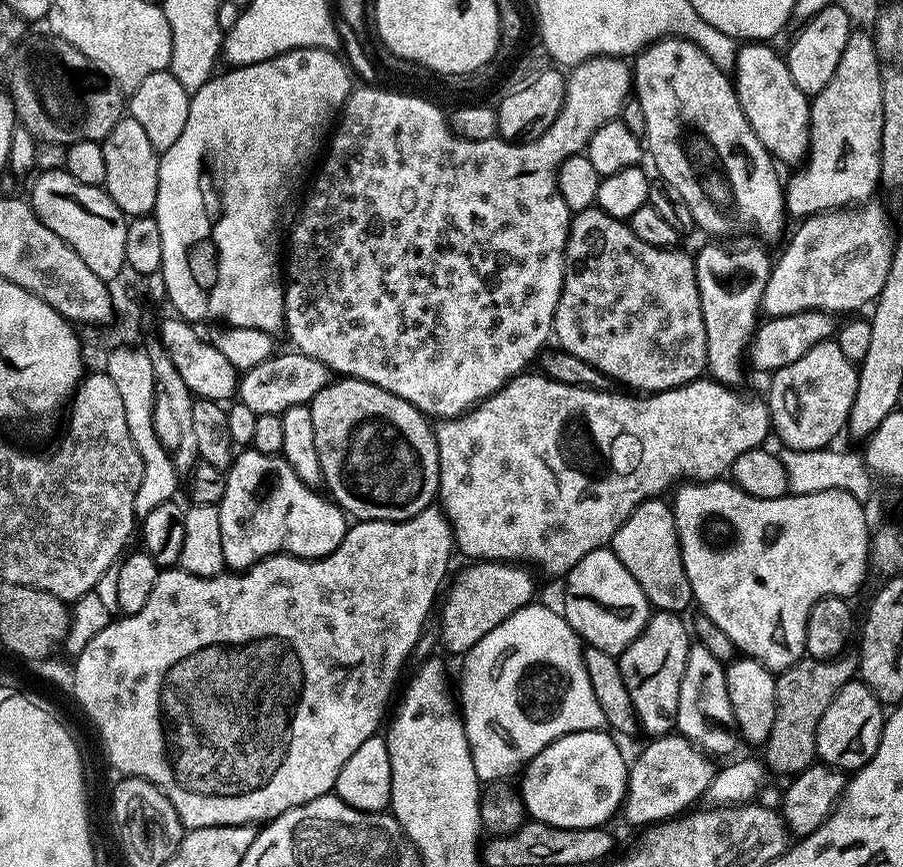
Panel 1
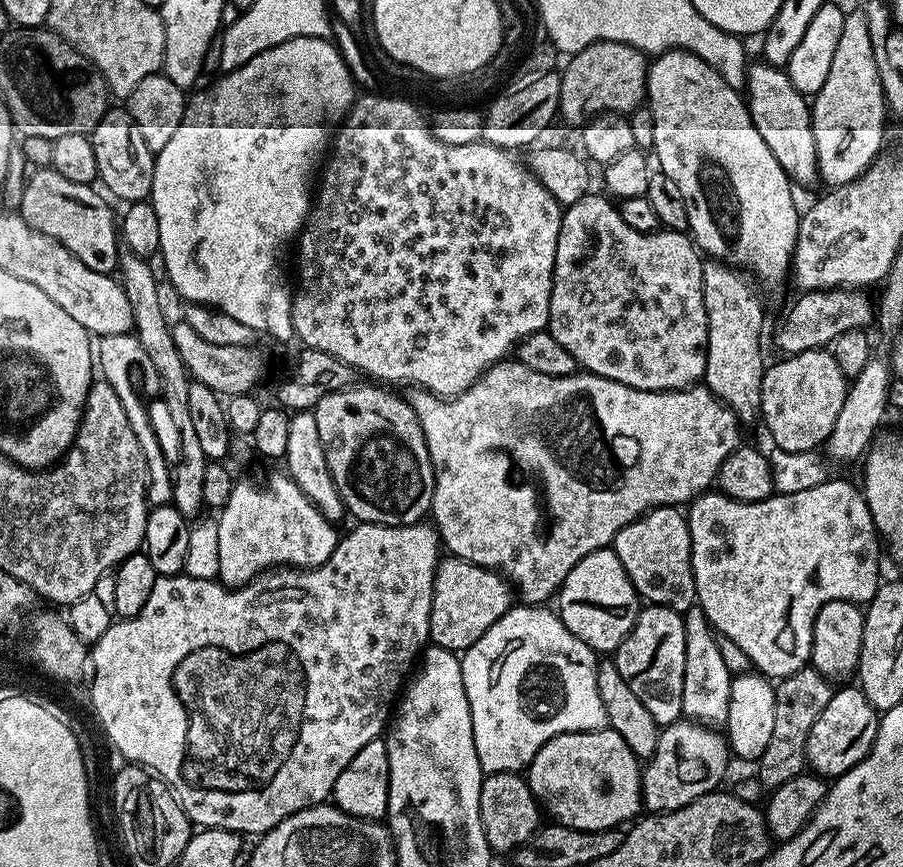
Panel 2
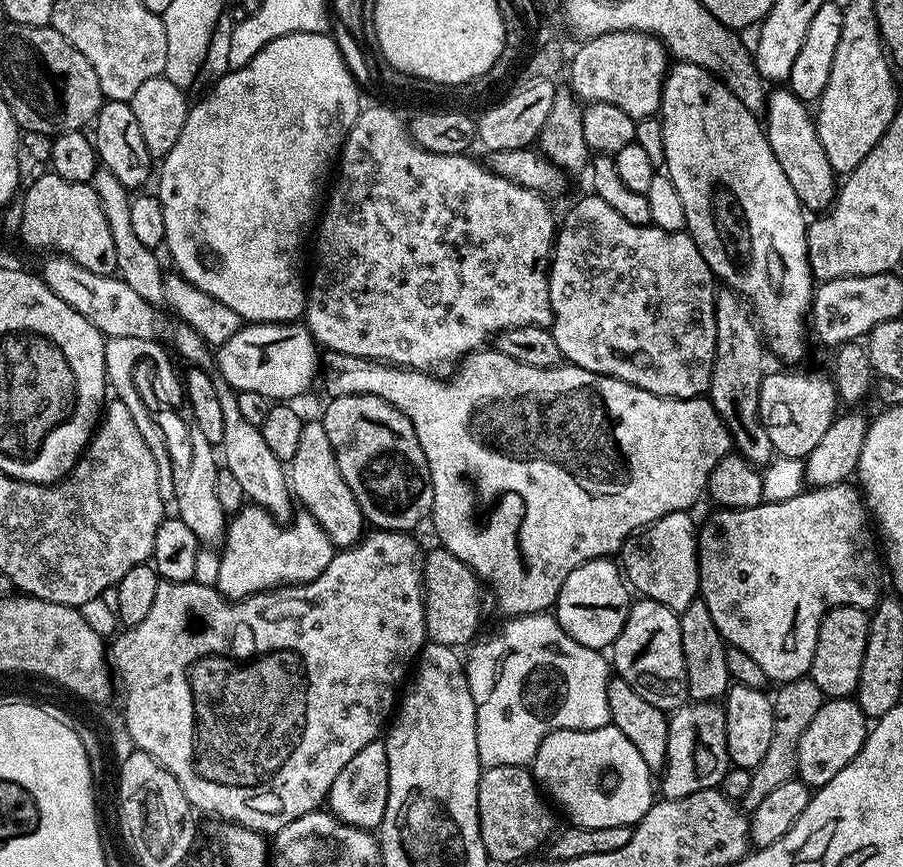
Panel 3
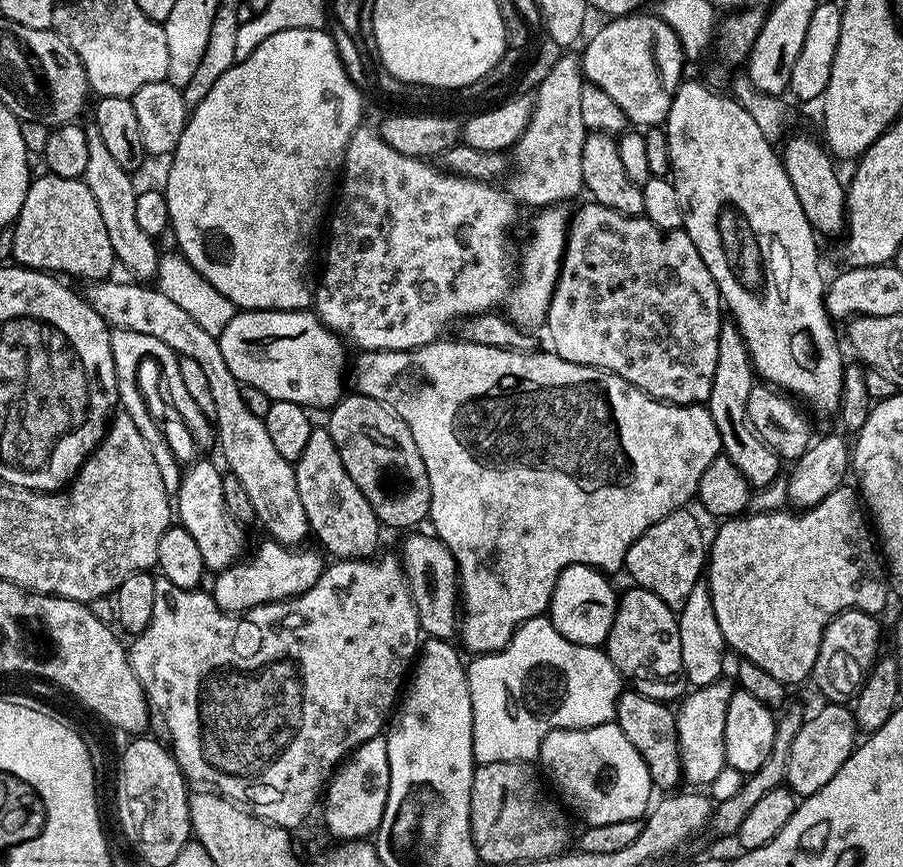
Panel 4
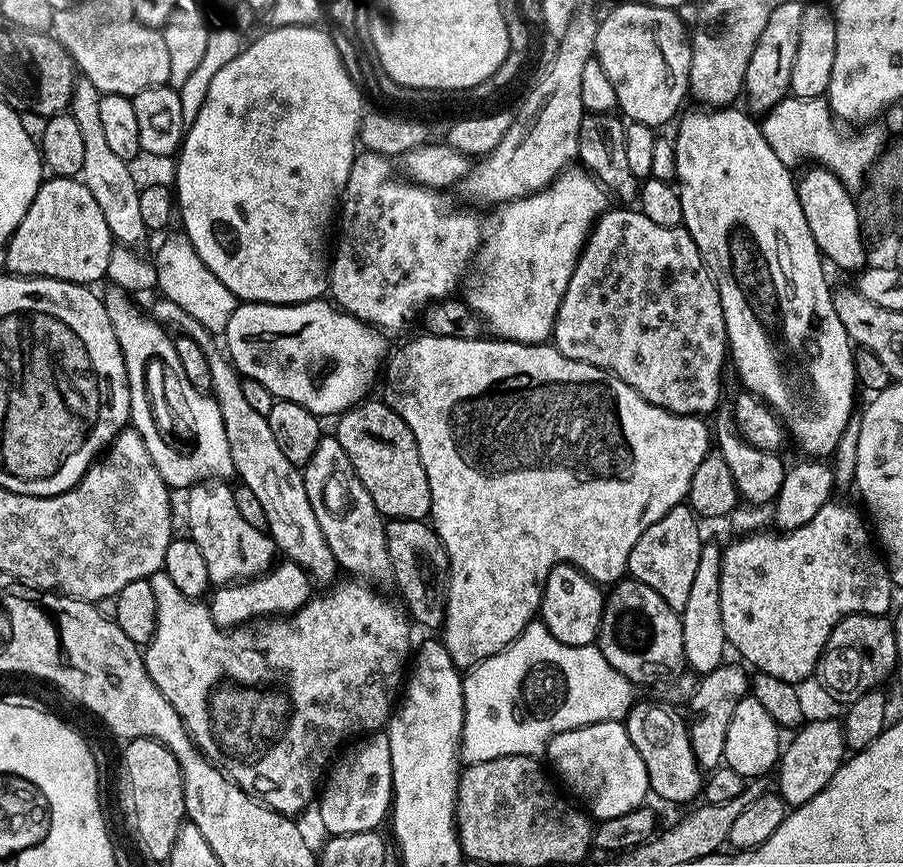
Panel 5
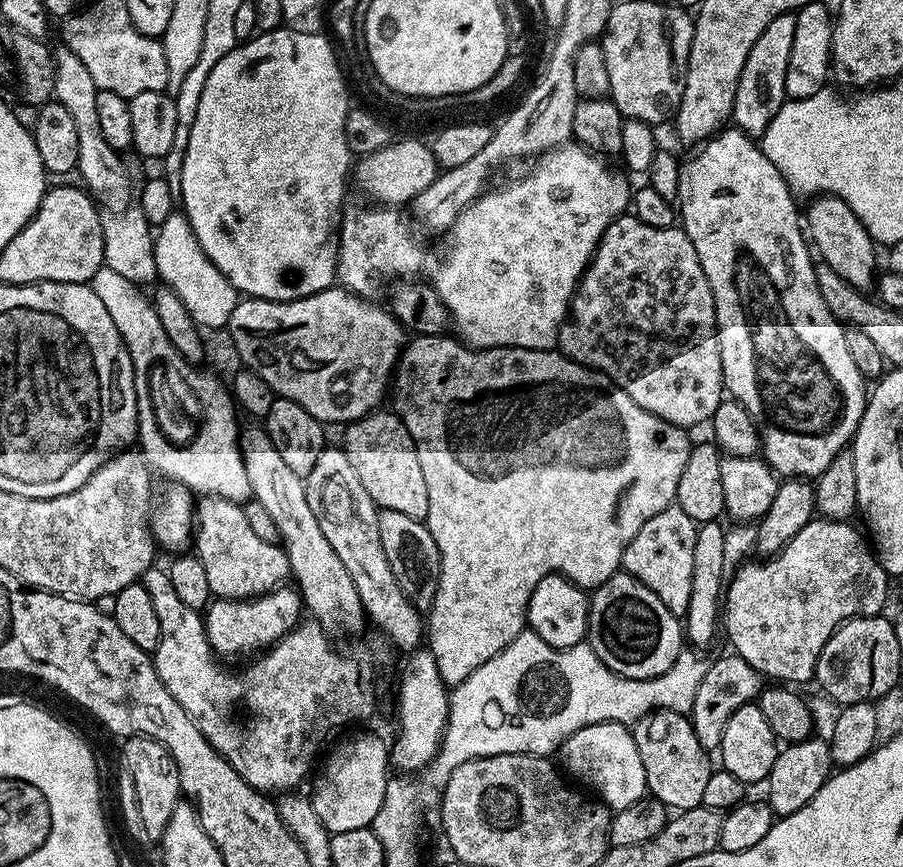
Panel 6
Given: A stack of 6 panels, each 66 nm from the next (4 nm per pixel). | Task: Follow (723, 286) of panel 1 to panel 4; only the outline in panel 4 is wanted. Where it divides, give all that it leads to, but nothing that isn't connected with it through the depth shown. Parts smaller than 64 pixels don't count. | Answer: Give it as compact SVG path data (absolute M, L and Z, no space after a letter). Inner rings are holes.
M721 323L718 334L718 366L714 366L714 386L710 386L710 398L706 407L710 410L710 418L714 418L714 426L718 426L723 455L728 456L730 462L738 466L738 470L742 470L742 478L746 478L748 485L757 489L781 479L782 457L770 446L766 446L746 414L746 400L750 398L753 383L752 359L746 350L742 334L735 323Z

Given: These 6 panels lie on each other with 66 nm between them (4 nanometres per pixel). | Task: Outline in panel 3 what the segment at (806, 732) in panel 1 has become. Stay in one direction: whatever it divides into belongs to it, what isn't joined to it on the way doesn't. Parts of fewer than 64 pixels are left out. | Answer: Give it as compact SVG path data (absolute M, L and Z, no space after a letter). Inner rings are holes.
M810 678L789 680L781 683L780 688L774 692L772 700L772 713L774 714L774 734L770 737L770 746L762 762L754 770L750 788L742 801L742 808L745 813L750 814L762 802L762 798L769 796L773 790L778 790L782 782L793 779L796 776L798 766L798 742L802 742L802 734L806 734L806 726L814 722L814 714L825 702L825 694L818 685Z

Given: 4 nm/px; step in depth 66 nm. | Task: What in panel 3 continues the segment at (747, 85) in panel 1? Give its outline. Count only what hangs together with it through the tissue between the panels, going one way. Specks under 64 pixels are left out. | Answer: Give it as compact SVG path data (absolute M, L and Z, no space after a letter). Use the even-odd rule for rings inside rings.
M777 87L768 93L762 127L768 135L770 150L774 150L774 158L778 158L778 166L782 166L782 174L786 174L790 186L794 186L794 194L798 194L800 203L809 213L827 212L836 198L838 176L830 166L830 158L826 158L826 150L822 150L822 138L818 138L816 121L809 105L787 87Z

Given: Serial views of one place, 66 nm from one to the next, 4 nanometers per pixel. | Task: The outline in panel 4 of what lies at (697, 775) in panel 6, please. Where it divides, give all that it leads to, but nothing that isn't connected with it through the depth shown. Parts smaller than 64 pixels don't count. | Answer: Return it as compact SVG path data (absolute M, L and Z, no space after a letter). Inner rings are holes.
M624 690L621 691L620 701L616 704L615 723L619 724L622 734L626 734L626 738L630 738L630 746L634 746L634 750L638 750L642 762L646 762L646 770L650 774L653 785L657 789L675 789L677 787L675 784L681 783L682 780L675 711L667 703L652 700L638 691Z

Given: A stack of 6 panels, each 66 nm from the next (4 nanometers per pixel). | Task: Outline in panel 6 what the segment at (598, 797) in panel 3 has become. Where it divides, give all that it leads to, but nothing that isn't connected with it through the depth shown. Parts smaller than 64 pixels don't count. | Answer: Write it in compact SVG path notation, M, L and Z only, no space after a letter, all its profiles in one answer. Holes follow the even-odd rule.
M615 722L591 724L572 733L558 749L568 772L597 792L609 809L619 810L638 802L646 795L648 783L635 735L625 725Z

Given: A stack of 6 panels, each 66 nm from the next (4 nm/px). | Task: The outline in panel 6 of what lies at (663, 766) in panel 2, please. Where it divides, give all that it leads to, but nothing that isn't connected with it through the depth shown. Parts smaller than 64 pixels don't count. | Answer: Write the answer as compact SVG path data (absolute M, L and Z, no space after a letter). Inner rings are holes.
M727 655L718 657L713 664L711 661L705 667L698 694L694 694L694 706L690 709L694 734L698 734L698 742L702 742L702 746L709 750L719 749L722 734L734 712L743 704L753 703L762 691L762 677L754 670L754 666L740 656Z

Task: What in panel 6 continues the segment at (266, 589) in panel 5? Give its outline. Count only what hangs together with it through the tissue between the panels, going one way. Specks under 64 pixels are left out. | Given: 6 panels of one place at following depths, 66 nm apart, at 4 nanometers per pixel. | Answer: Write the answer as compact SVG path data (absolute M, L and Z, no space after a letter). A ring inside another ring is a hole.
M281 586L265 596L258 596L250 600L222 600L213 599L209 603L204 617L204 632L212 651L217 657L244 656L247 652L259 653L282 639L301 623L302 597L295 587Z

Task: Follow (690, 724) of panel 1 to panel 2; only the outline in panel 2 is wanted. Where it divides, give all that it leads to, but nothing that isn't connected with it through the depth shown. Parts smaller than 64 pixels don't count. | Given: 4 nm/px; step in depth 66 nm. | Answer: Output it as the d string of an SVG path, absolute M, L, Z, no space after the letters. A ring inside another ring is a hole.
M693 606L689 612L683 613L683 618L686 630L686 670L682 690L684 716L705 726L727 725L733 675L722 662L722 654L718 651L716 641L717 633L699 606Z

